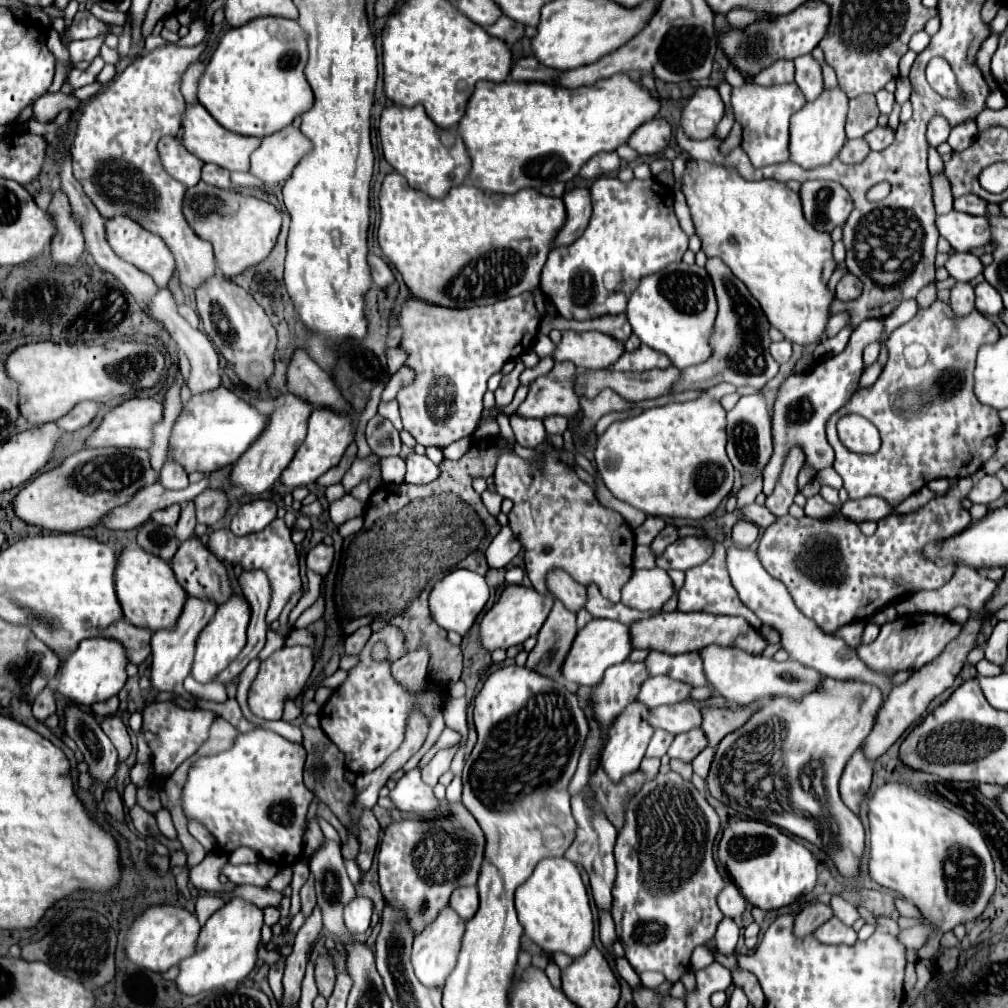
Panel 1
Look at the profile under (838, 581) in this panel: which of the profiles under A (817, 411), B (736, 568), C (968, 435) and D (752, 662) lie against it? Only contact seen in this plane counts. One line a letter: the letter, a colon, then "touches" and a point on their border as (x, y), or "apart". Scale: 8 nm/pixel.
A: apart
B: touches (790, 595)
C: touches (962, 478)
D: apart

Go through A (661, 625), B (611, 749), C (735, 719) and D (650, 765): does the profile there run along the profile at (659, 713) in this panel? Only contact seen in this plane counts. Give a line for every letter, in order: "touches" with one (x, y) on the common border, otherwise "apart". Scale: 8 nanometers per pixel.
A: apart
B: touches (649, 721)
C: touches (702, 717)
D: apart

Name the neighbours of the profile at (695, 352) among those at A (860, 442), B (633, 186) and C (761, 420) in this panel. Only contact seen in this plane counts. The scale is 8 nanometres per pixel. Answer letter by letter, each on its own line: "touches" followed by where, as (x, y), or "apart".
A: apart
B: touches (644, 278)
C: apart

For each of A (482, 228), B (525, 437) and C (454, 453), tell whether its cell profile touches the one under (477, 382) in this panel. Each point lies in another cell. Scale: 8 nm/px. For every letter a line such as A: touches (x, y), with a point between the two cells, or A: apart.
A: touches (468, 306)
B: apart
C: touches (456, 440)

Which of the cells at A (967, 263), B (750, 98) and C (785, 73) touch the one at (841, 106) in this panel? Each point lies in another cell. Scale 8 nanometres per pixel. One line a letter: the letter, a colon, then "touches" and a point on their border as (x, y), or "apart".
A: apart
B: touches (788, 130)
C: apart

